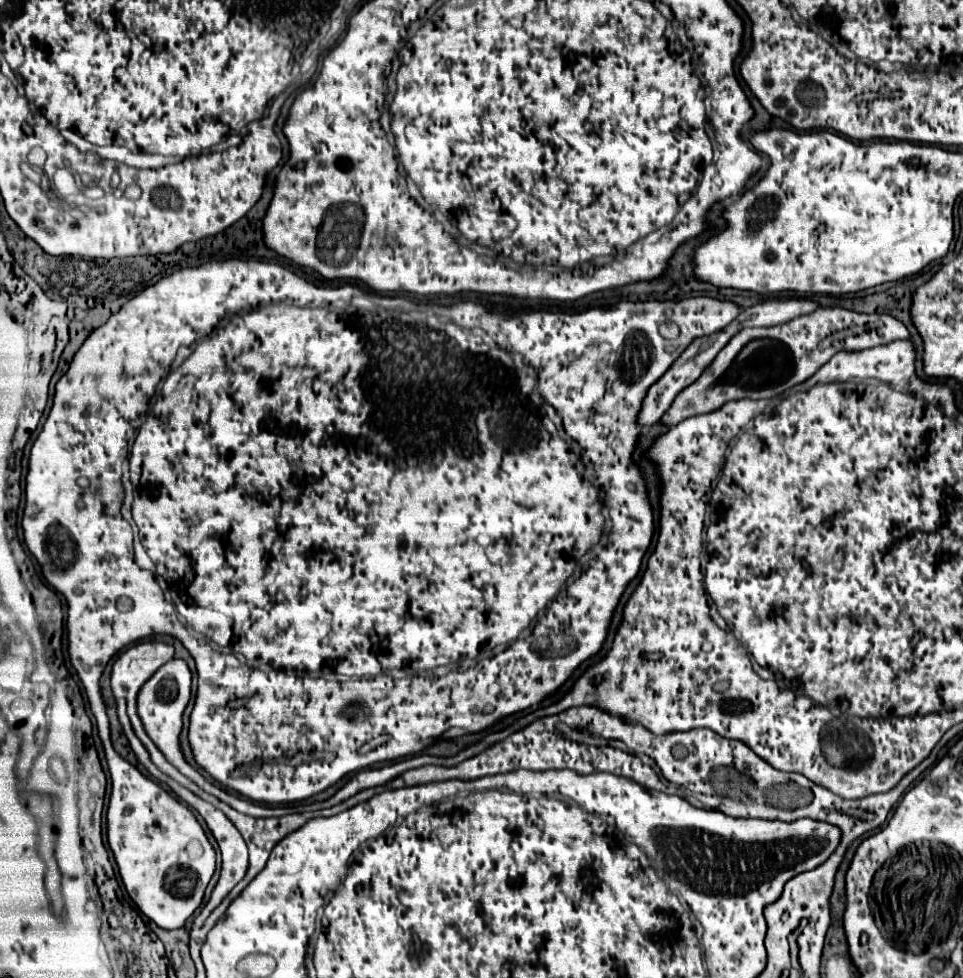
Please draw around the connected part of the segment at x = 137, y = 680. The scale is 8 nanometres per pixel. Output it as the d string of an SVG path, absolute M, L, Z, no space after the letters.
M141 642L141 644L127 648L125 652L119 654L119 658L115 660L115 664L111 668L111 680L115 680L115 684L111 684L111 690L127 692L127 700L133 698L137 704L137 695L134 694L139 690L139 684L143 684L159 666L163 666L171 658L173 658L173 646L169 646L165 642Z

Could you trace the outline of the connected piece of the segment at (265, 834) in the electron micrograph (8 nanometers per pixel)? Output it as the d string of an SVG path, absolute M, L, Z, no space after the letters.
M369 788L369 790L363 790L363 792L359 792L359 794L355 794L355 796L351 796L349 800L345 800L345 802L341 802L341 804L337 804L337 806L333 806L333 808L329 808L329 810L319 810L319 812L307 812L307 814L289 814L289 816L283 816L283 818L251 818L251 816L245 816L245 814L239 814L239 812L235 812L231 806L227 806L227 804L223 804L223 802L215 802L213 806L215 808L219 808L233 824L235 824L235 828L241 832L241 836L243 836L243 840L247 842L247 848L249 848L249 870L247 870L247 874L245 874L245 878L227 894L227 898L211 912L211 916L207 918L207 922L205 922L205 926L201 928L201 938L205 938L207 936L207 932L217 924L217 920L225 914L225 910L227 910L227 906L231 904L231 900L233 898L237 898L239 894L241 894L241 890L257 876L257 872L261 872L261 868L265 866L265 862L267 862L267 858L269 858L269 854L271 854L271 850L273 850L273 846L279 842L279 840L283 840L285 836L289 836L291 832L295 832L295 830L299 830L303 824L307 824L311 818L317 818L317 816L333 816L333 814L339 814L339 812L343 812L343 810L349 810L349 808L353 808L353 806L357 806L359 802L367 802L371 796L375 796L375 792L373 792L373 788Z

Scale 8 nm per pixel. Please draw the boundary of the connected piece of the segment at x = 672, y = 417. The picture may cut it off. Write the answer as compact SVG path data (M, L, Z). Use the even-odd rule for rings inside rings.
M841 306L819 308L811 316L799 316L787 324L771 328L745 328L743 332L739 332L735 338L729 340L729 344L715 356L715 360L703 370L703 374L693 384L689 384L675 396L671 408L663 414L661 424L671 428L685 418L719 410L729 400L739 400L739 398L759 400L759 398L779 396L781 392L813 376L813 372L839 350L863 350L879 344L889 344L895 340L907 340L909 336L911 334L905 328L905 324L889 314L861 314L845 310ZM761 338L775 340L777 344L771 362L749 364L749 368L733 368L745 346Z

